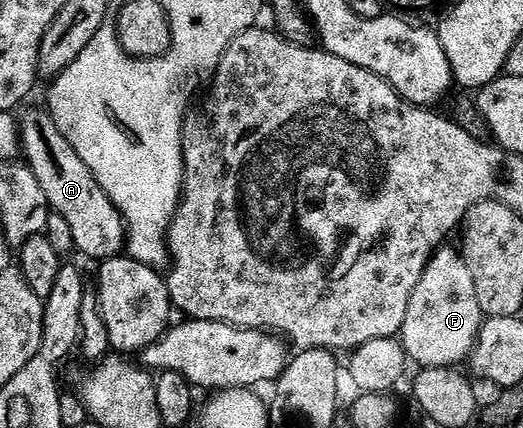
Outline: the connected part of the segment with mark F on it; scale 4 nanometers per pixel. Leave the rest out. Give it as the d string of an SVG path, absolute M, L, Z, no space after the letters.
M440 247L427 263L425 274L413 292L401 333L403 349L423 370L459 366L466 356L468 359L474 353L485 323L473 274L460 253L447 247Z

